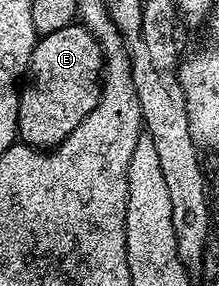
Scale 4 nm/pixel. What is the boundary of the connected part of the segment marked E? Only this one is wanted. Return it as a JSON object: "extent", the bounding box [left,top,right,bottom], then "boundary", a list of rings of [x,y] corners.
{"extent":[17,22,103,150],"boundary":[[[79,22],[63,26],[63,30],[55,30],[55,34],[47,34],[38,39],[29,59],[27,75],[19,88],[17,97],[17,135],[26,144],[38,150],[52,150],[63,143],[67,134],[95,110],[95,102],[101,97],[101,69],[103,57],[99,42]]]}

